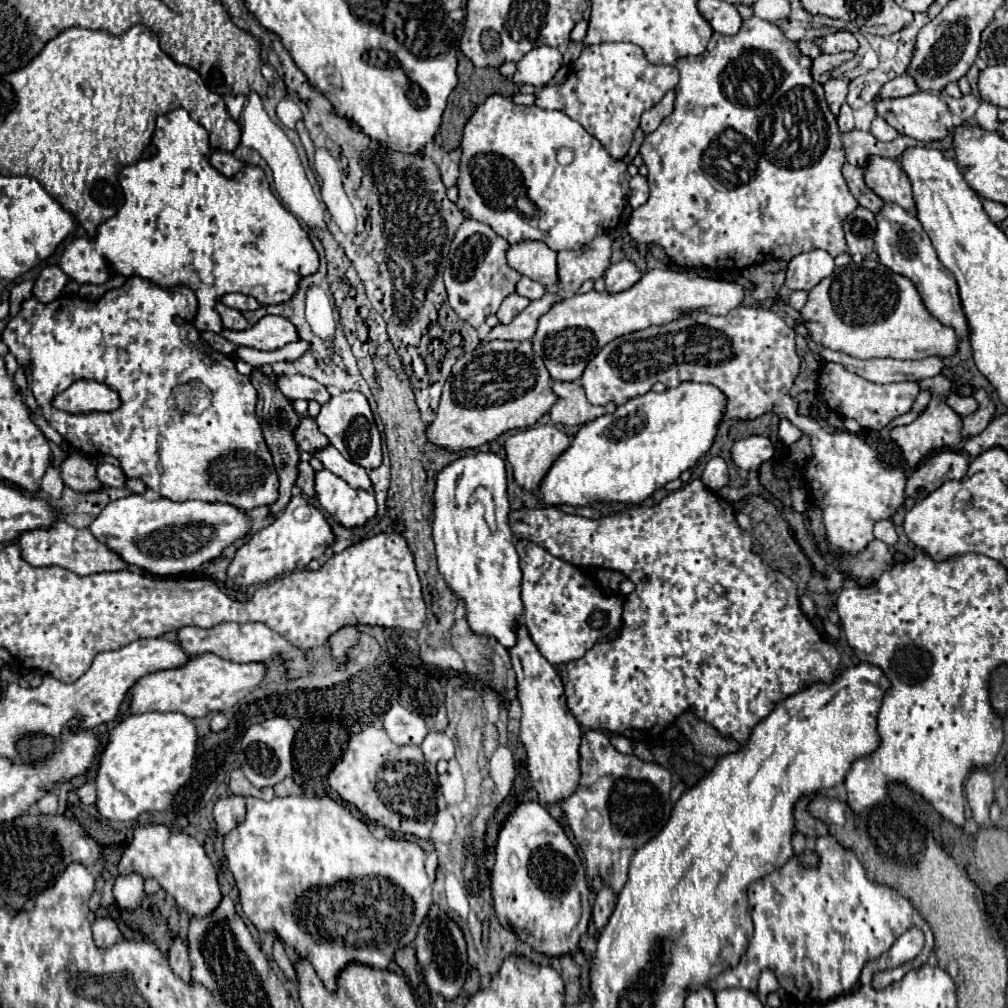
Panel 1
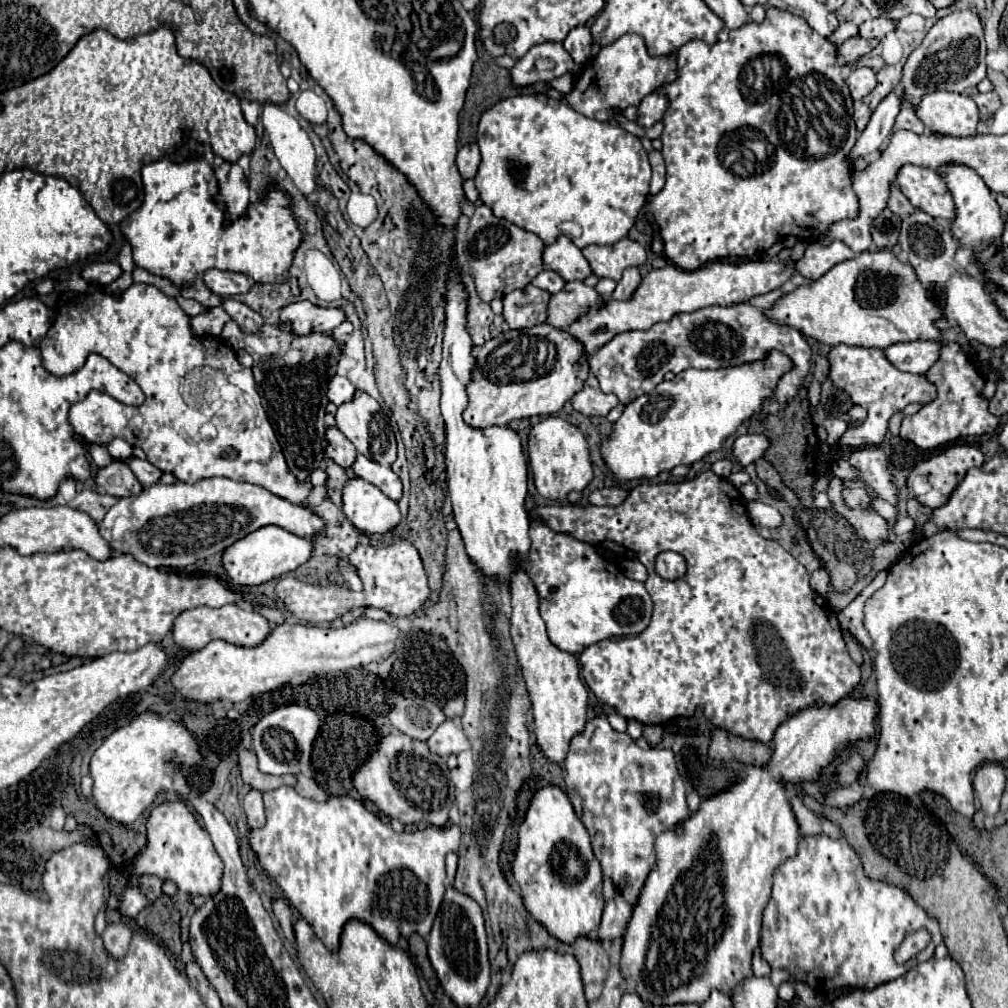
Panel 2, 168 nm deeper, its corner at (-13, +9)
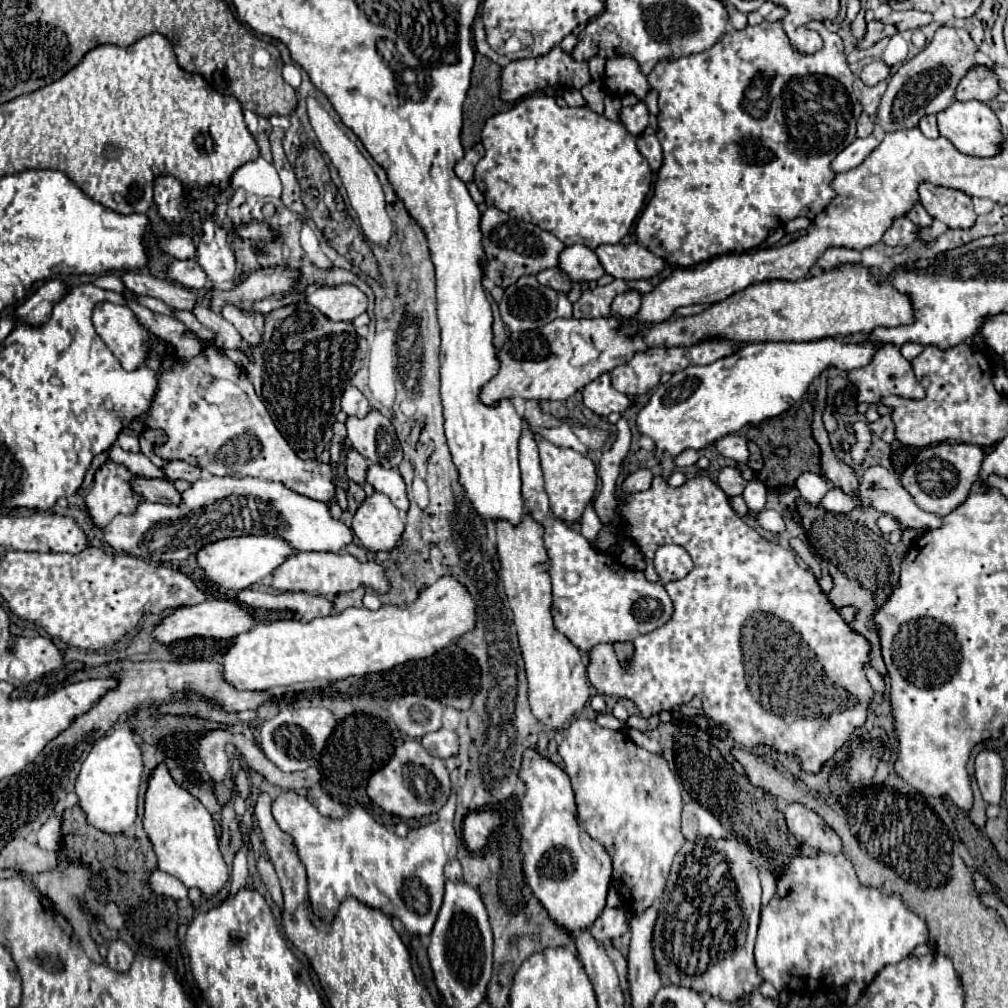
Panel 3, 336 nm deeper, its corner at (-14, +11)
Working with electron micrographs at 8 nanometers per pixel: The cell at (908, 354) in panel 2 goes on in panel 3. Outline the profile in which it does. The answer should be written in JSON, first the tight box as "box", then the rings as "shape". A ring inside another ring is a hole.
{"box":[900,343,924,361],"shape":[[[904,343],[904,345],[900,347],[902,357],[904,357],[904,359],[908,359],[908,361],[912,361],[914,357],[918,357],[922,351],[924,351],[924,347],[922,347],[920,343]]]}

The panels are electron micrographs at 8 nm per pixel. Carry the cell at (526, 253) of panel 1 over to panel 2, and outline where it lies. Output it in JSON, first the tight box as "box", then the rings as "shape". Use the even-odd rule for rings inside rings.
{"box":[543,235,593,281],"shape":[[[561,235],[553,245],[545,247],[543,263],[559,273],[565,281],[583,281],[593,273],[581,249],[567,235]]]}

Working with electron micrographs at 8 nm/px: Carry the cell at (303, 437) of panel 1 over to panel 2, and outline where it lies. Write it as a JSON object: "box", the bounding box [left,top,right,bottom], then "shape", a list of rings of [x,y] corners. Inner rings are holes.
{"box":[325,427,357,469],"shape":[[[335,427],[327,429],[327,449],[325,451],[343,469],[349,469],[357,457],[357,449],[353,449],[353,443]]]}

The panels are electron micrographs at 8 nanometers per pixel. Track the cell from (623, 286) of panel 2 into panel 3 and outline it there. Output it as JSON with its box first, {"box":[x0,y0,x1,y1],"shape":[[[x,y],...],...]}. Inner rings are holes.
{"box":[612,289,640,317],"shape":[[[626,289],[612,303],[612,313],[618,317],[634,317],[640,307],[640,293],[634,289]]]}

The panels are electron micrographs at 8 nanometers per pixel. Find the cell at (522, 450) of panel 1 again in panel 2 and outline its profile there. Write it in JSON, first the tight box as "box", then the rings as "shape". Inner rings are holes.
{"box":[529,417,593,501],"shape":[[[559,417],[543,419],[531,427],[529,433],[529,463],[533,469],[535,487],[541,497],[549,501],[567,499],[569,491],[583,491],[593,479],[593,467],[589,459],[589,447],[583,433]]]}

